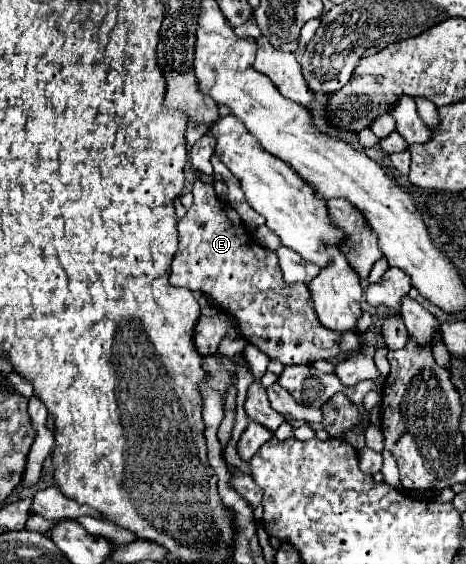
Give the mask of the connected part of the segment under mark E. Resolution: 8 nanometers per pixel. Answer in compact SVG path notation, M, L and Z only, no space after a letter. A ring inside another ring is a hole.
M195 179L193 207L179 219L177 229L179 249L173 259L169 283L213 297L225 313L237 319L245 339L271 359L277 359L283 365L297 365L351 353L351 349L341 349L337 343L325 343L337 341L339 335L319 327L313 295L307 285L283 283L275 251L251 241L237 211L215 195L213 183Z

